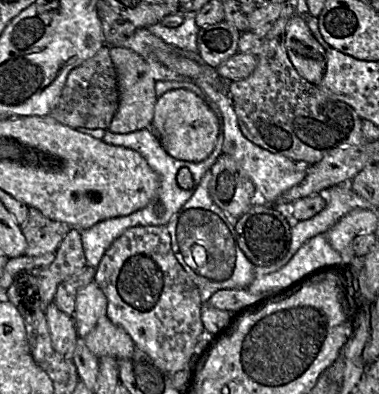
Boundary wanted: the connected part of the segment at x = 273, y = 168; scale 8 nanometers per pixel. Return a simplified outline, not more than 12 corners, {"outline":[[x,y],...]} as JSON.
{"outline":[[199,86],[219,107],[223,153],[252,180],[255,204],[274,206],[309,164],[272,153],[239,128],[228,93]]}

